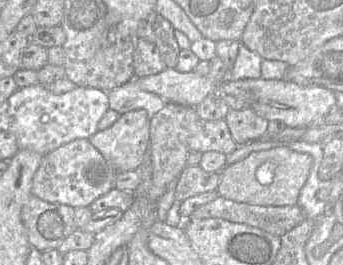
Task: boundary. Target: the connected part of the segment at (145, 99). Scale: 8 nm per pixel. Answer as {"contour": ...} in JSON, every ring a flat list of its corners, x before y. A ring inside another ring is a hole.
{"contour":[[134,79,108,92,109,108,120,115,133,110,145,110,149,118,161,110,167,101,159,95,140,89]]}

